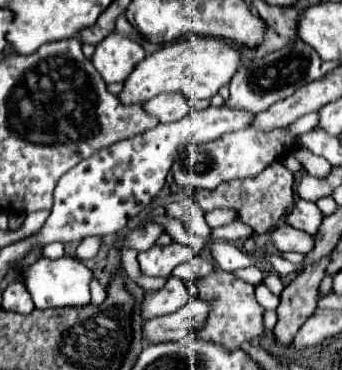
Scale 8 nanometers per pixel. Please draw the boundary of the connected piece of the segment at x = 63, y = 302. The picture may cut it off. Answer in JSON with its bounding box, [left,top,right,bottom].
[22,257,94,309]

